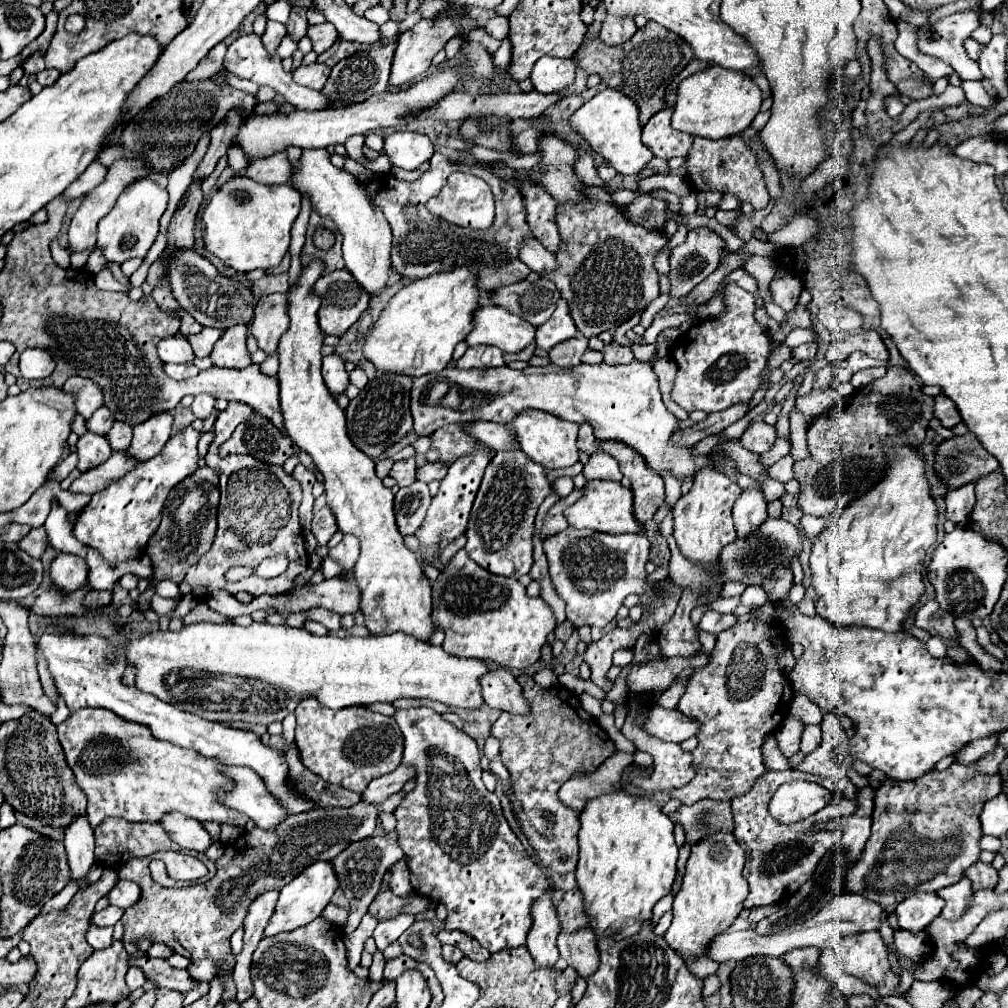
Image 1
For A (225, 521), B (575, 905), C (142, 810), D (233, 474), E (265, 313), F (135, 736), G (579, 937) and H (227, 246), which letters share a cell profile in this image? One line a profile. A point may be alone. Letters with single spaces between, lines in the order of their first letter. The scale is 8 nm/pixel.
A D
B
C F
E
G
H

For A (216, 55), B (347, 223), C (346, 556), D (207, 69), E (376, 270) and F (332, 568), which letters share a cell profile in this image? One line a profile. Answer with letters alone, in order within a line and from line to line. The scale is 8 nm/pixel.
A D
B E
C
F

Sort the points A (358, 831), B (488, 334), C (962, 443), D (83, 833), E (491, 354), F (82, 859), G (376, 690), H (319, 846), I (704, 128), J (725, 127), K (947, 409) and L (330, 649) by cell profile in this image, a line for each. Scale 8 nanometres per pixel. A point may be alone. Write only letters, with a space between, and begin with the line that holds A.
A H
B
C
D F
E
G L
I J
K

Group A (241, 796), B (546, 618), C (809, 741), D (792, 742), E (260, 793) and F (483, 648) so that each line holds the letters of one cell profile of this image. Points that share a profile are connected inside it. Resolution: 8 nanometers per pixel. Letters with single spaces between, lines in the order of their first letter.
A E
B F
C
D

